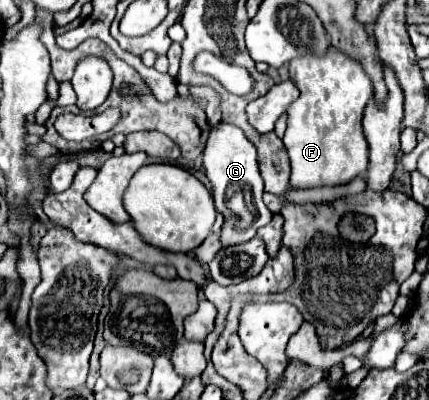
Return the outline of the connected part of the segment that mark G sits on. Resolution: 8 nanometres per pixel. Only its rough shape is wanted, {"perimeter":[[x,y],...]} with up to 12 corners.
{"perimeter":[[210,130],[204,170],[224,216],[222,246],[254,238],[272,212],[254,144]]}

